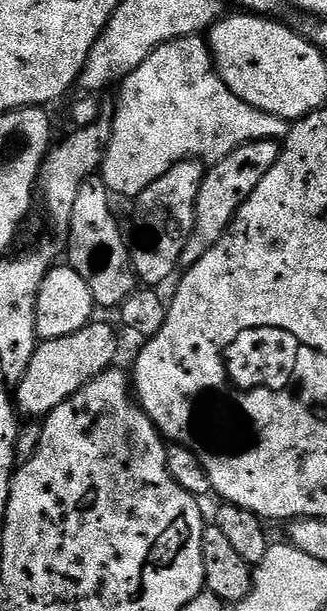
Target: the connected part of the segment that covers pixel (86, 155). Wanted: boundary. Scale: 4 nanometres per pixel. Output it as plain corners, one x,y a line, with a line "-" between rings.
105,103
101,107
101,117
90,126
74,128
70,137
65,137
61,142
50,148
49,154
41,165
39,174
39,197
45,200
45,209
49,212
49,221
61,231
68,230
71,211
75,207
75,195
79,195
79,187
85,180
94,176
100,170
109,140
113,134
112,104

